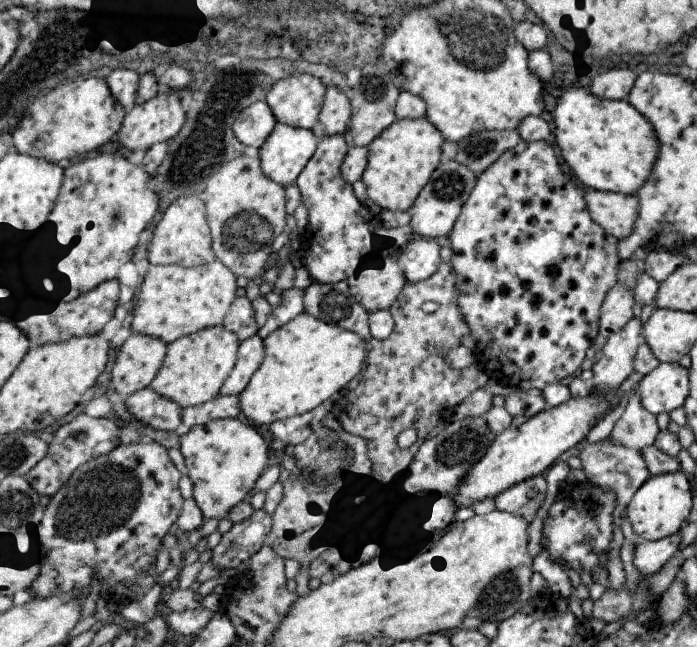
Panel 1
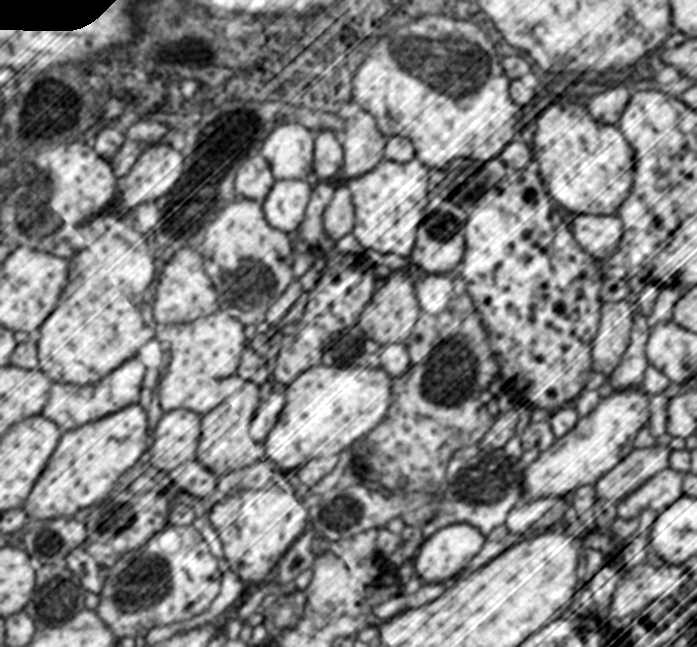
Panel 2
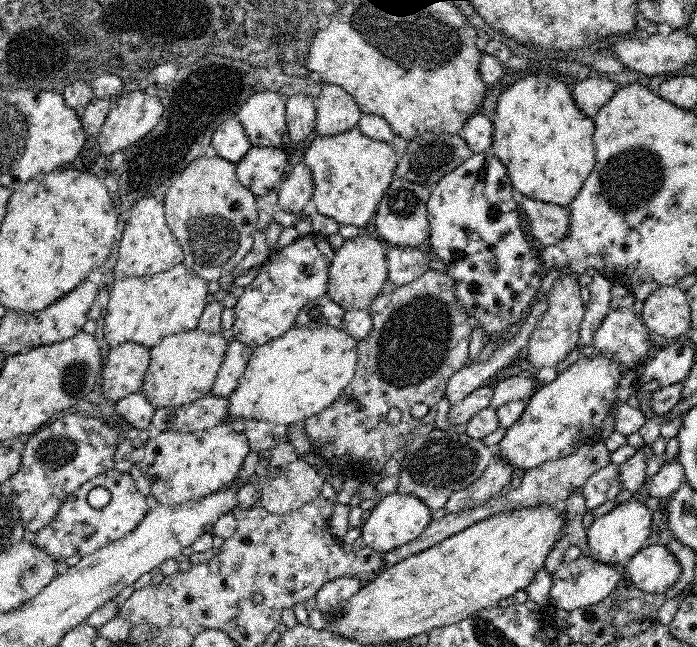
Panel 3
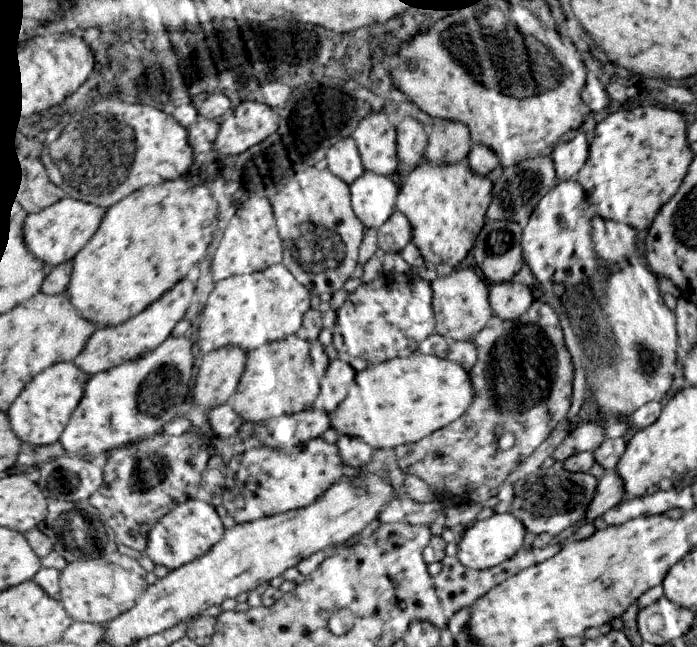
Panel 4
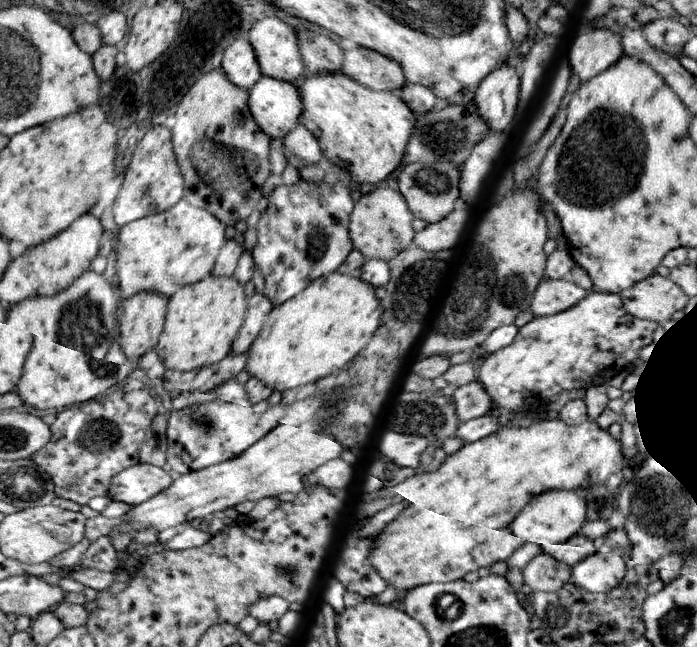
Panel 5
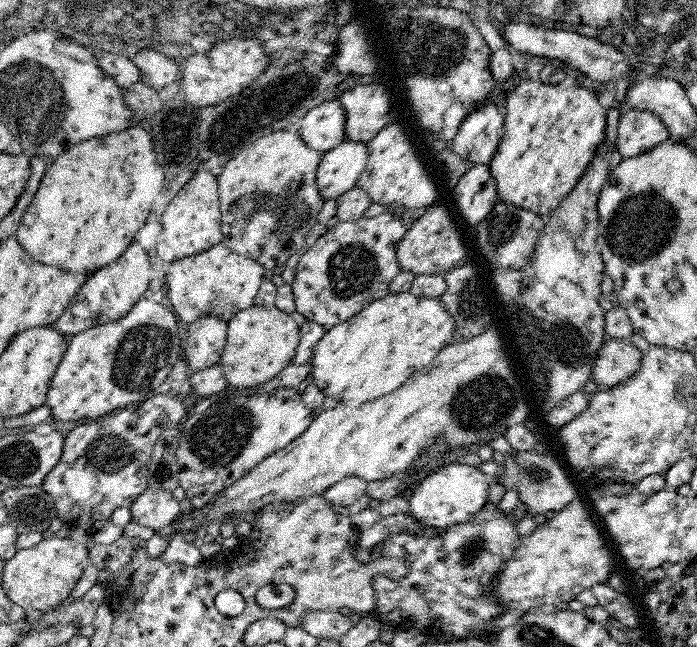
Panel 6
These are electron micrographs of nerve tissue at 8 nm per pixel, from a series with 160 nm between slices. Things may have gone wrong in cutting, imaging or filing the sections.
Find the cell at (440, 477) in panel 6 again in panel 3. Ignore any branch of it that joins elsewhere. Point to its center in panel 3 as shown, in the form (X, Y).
(397, 520)

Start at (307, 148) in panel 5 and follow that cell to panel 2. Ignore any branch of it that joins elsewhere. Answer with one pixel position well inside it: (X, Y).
(341, 217)

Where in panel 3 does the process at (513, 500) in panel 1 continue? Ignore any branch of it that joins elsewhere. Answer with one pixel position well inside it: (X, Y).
(500, 473)

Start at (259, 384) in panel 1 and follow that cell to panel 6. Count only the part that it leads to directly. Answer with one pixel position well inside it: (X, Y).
(374, 352)

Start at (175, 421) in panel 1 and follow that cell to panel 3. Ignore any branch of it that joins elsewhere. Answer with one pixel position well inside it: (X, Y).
(138, 410)

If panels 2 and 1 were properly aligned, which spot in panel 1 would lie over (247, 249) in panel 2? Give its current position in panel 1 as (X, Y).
(248, 194)

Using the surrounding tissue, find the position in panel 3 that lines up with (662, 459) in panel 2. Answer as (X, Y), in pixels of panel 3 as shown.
(611, 455)

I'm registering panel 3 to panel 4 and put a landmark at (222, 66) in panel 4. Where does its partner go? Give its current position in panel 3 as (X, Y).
(106, 39)

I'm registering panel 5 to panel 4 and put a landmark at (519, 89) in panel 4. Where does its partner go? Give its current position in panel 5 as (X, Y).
(455, 37)

